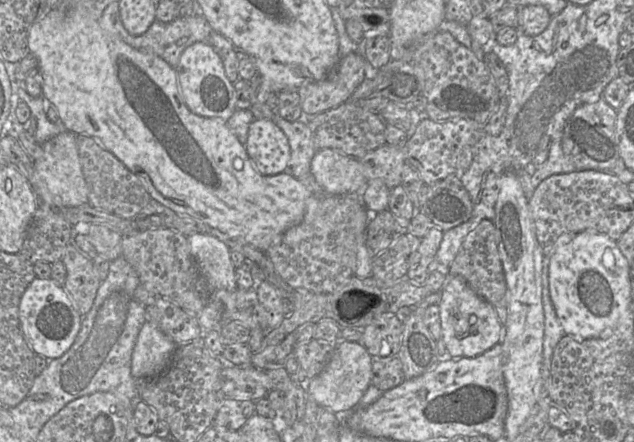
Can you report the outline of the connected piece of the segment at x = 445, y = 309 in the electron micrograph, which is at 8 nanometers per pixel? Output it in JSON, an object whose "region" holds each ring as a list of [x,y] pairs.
{"region":[[[452,275],[443,285],[438,303],[441,338],[452,361],[474,358],[495,346],[500,339],[502,324],[494,307],[481,298],[461,277]]]}

